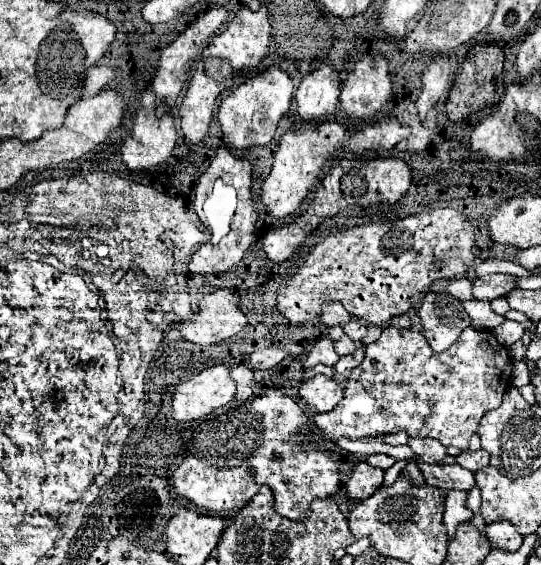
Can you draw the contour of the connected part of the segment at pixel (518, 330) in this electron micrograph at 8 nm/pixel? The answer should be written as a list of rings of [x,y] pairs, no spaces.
[[[505,320],[503,324],[499,324],[495,330],[493,330],[493,336],[499,344],[505,344],[507,348],[517,342],[521,336],[525,334],[523,326],[519,322],[511,322],[511,320]]]

